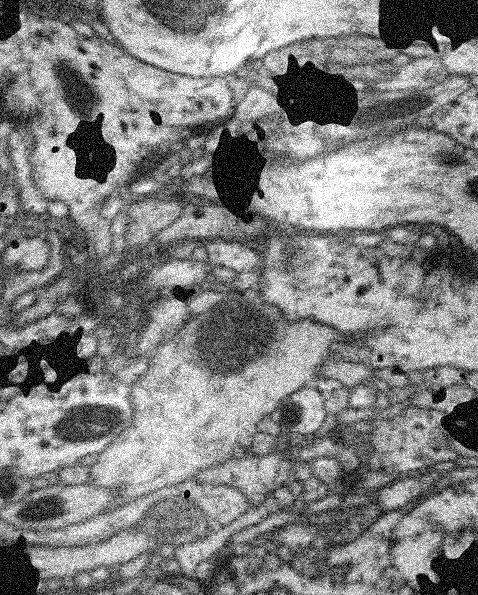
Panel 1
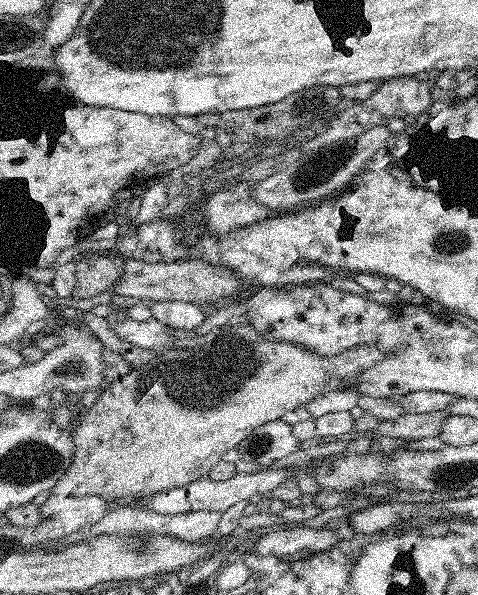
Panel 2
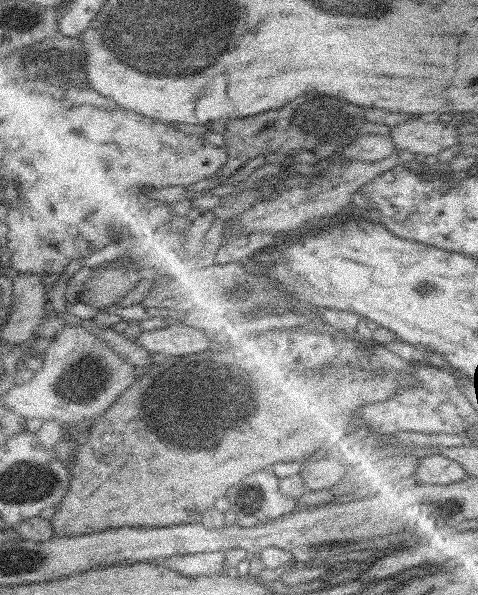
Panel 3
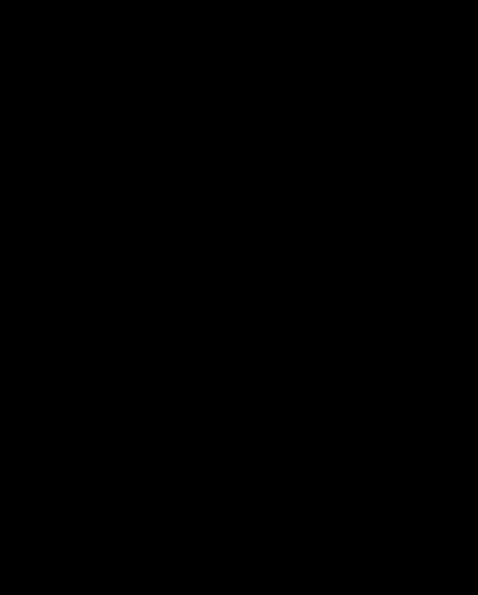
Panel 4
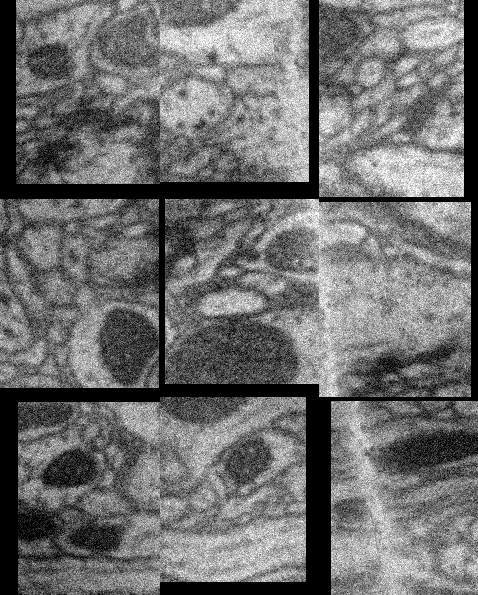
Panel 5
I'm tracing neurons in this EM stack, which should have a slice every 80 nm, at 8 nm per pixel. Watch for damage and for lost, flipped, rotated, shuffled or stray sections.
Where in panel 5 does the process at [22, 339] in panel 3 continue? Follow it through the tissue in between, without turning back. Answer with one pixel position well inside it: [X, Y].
[39, 245]

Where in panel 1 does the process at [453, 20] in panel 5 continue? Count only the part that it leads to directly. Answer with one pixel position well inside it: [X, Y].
[469, 59]

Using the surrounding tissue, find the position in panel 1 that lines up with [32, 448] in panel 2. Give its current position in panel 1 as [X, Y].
[82, 413]

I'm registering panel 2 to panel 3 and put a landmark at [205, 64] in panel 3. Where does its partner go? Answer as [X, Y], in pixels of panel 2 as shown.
[194, 55]

